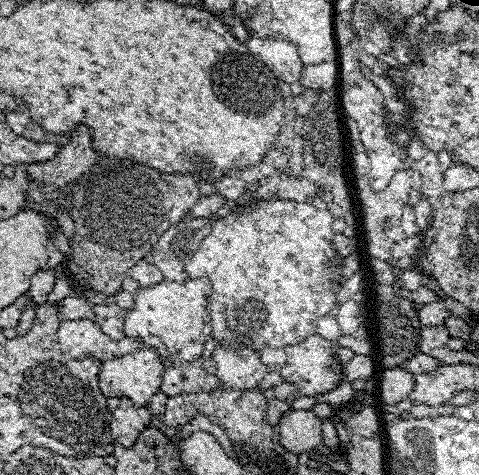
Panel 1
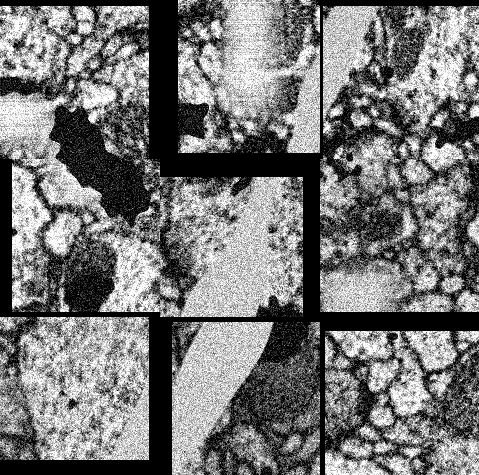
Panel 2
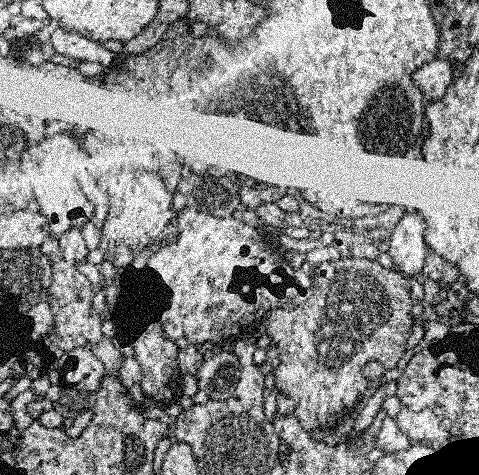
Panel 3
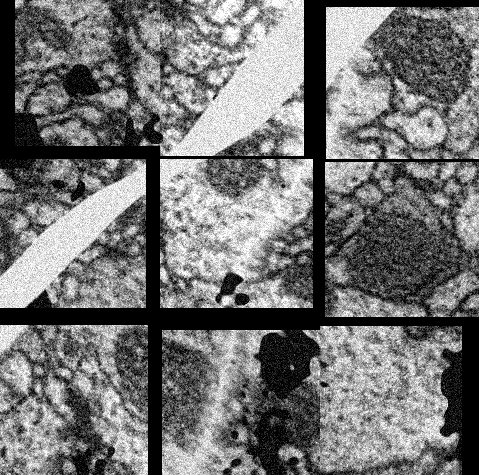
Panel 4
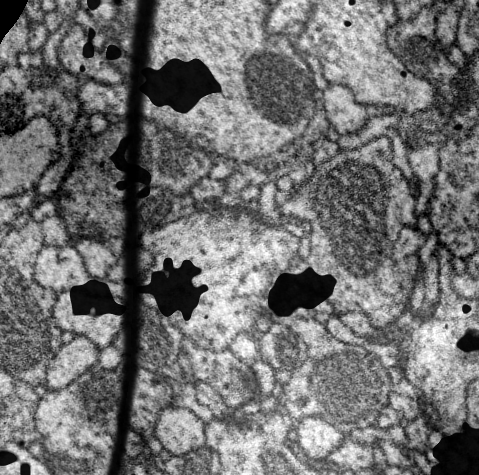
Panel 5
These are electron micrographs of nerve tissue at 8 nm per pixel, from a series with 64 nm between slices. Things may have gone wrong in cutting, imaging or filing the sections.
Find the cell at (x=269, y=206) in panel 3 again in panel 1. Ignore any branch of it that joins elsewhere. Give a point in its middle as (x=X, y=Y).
(x=206, y=207)

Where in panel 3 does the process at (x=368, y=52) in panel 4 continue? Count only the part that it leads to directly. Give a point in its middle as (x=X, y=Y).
(x=26, y=229)

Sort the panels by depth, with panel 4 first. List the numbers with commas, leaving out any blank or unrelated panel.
4, 1, 2, 5, 3

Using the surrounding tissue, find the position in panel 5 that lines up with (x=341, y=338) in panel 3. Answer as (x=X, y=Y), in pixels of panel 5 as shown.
(x=361, y=244)

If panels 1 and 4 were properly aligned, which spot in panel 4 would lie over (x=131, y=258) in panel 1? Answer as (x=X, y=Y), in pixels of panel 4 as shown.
(x=383, y=210)

